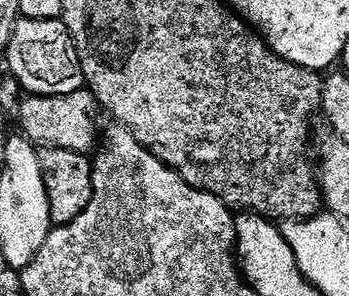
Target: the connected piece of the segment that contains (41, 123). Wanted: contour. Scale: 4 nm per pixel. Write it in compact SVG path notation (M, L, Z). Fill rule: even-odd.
M87 89L69 95L28 95L21 101L18 126L24 138L29 139L37 148L57 147L88 153L97 146L96 123L92 120L95 111L98 111L96 98Z

